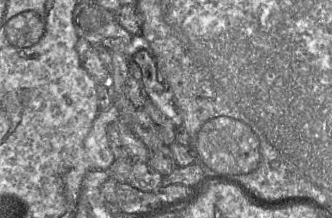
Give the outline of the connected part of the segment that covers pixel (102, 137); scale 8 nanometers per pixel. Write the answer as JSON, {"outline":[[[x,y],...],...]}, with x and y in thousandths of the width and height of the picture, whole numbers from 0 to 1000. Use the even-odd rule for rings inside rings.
{"outline":[[[340,472],[322,505],[301,509],[289,537],[280,578],[262,619],[253,674],[259,711],[271,743],[277,775],[319,780],[325,784],[331,761],[346,734],[346,716],[331,679],[328,642],[322,624],[325,573],[358,546],[358,505],[346,472]]]}

